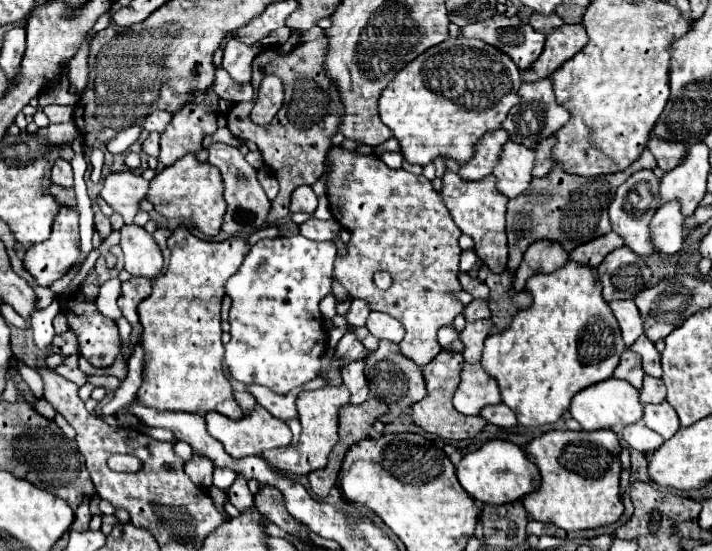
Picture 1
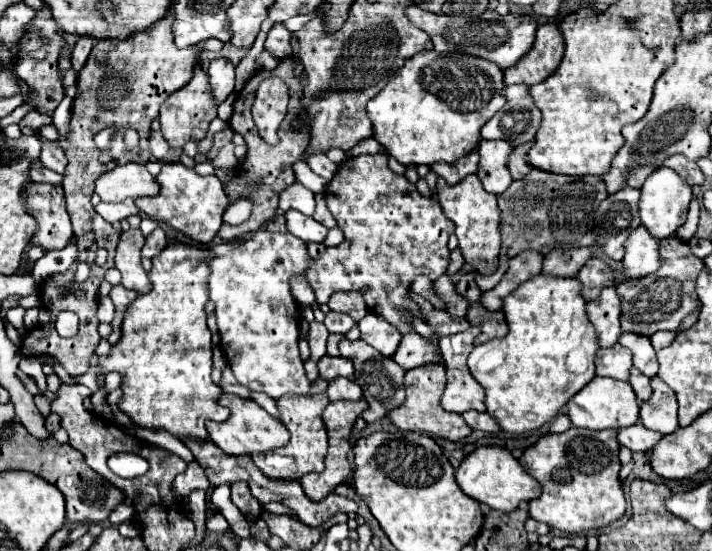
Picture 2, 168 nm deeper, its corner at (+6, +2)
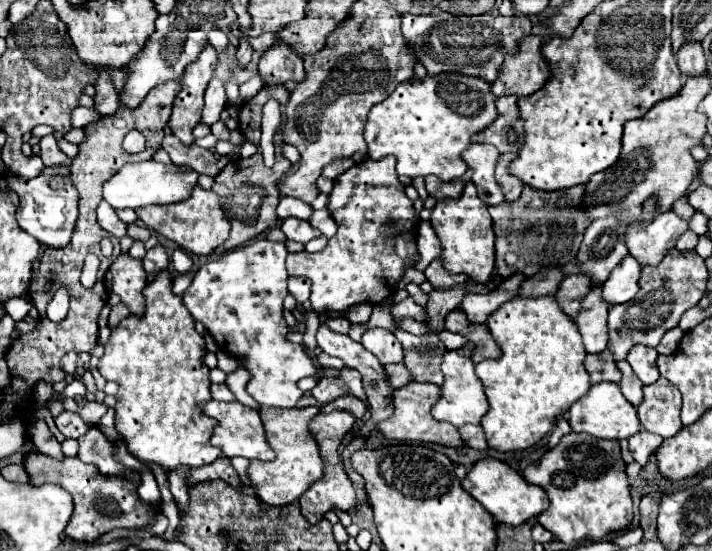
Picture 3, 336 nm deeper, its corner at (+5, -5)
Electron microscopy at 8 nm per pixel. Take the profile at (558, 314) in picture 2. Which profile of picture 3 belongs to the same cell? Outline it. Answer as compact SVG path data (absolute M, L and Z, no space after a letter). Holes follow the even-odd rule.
M524 296L514 298L500 306L486 324L496 344L500 346L502 356L476 364L476 376L482 380L490 404L490 410L484 414L480 424L486 432L490 448L500 452L524 450L542 440L554 428L558 416L564 414L578 398L582 398L590 390L590 376L584 368L584 342L576 328L576 322L560 312L554 296L536 296L536 300L524 300Z

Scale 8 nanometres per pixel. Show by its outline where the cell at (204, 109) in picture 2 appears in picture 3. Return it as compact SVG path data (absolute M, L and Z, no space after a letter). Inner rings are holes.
M206 46L196 62L188 64L182 76L182 90L174 100L170 130L182 144L194 144L192 130L200 122L202 106L204 106L204 90L212 80L212 72L216 68L216 52L212 46Z

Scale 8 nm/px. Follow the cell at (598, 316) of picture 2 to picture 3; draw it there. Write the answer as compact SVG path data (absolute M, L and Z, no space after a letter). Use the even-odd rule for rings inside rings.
M596 284L594 290L584 298L580 314L574 318L578 324L578 330L584 338L586 352L598 354L604 352L608 346L608 304L604 304L604 298L600 296L602 284Z

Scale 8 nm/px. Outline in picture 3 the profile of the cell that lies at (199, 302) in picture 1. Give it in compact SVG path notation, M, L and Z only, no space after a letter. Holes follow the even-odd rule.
M160 270L156 278L144 288L146 310L142 316L130 314L112 332L110 342L104 346L104 356L98 362L98 372L106 380L118 384L116 394L116 430L122 434L128 450L142 462L156 462L166 470L174 470L178 464L196 468L214 462L222 452L210 444L216 420L204 416L198 408L200 402L212 398L210 394L210 368L204 364L206 344L194 328L192 314L184 308L182 296L172 292L172 272Z

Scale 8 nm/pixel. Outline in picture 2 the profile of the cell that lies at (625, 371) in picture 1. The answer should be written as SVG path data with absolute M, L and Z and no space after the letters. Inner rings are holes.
M619 343L609 349L599 349L595 357L595 373L599 377L611 377L611 379L625 379L629 377L631 369L631 351L621 347Z

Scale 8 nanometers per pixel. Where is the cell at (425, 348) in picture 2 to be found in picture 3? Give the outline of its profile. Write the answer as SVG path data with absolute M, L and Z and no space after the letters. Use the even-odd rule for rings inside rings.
M398 362L398 364L390 364L390 366L384 366L386 372L388 372L388 378L390 378L390 384L394 388L400 388L404 384L408 384L412 380L412 374L410 370L406 368L404 362Z

